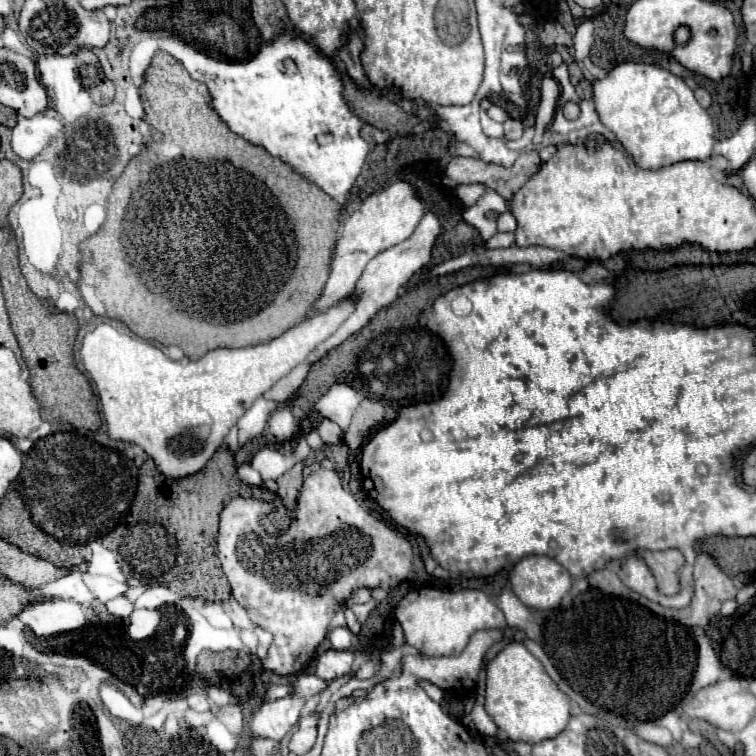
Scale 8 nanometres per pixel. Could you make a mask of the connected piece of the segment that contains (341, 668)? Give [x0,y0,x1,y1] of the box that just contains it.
[314,650,354,684]

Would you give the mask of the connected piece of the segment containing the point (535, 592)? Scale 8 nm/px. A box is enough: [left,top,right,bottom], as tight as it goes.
[510,556,570,608]

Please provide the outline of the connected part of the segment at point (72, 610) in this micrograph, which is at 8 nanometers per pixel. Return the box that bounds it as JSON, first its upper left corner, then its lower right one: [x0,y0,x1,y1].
[18,600,86,636]

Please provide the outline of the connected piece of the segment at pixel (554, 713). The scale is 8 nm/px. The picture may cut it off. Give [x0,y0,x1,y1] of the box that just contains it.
[486,642,570,744]

